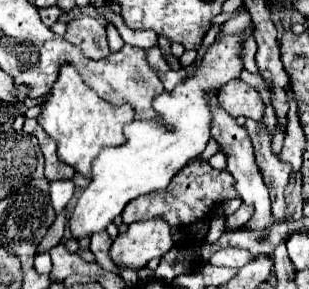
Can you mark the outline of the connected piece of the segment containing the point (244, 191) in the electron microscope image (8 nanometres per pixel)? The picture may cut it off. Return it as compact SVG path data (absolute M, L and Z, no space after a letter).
M211 92L209 94L209 106L211 106L211 134L213 138L221 144L223 152L227 154L227 172L231 172L231 176L235 178L235 190L237 194L243 198L243 204L253 208L253 216L251 220L245 224L245 230L251 232L265 232L275 220L271 214L271 200L269 200L269 190L263 182L263 174L259 174L259 166L255 166L255 154L251 150L251 138L247 136L245 128L239 126L235 122L235 118L231 118L219 104L217 104L217 94Z

